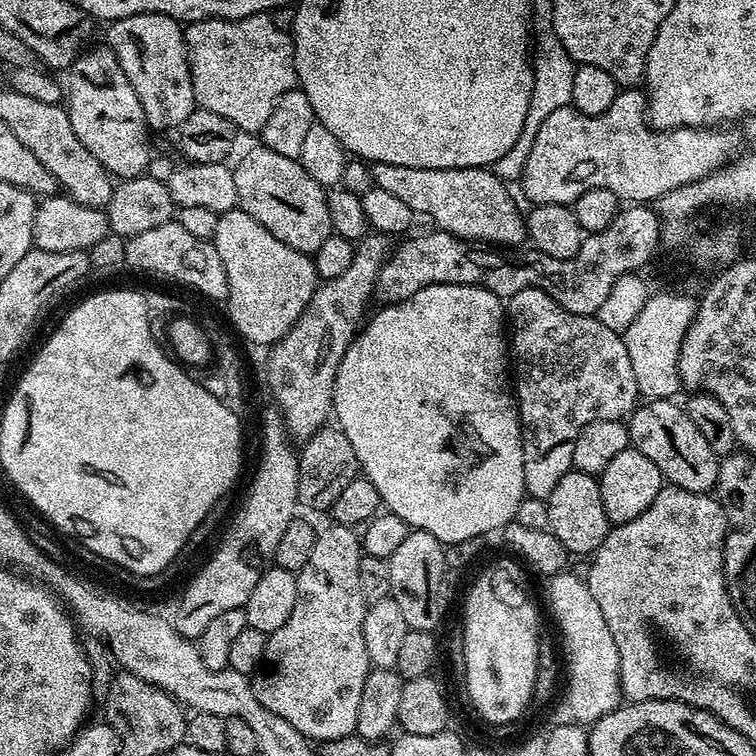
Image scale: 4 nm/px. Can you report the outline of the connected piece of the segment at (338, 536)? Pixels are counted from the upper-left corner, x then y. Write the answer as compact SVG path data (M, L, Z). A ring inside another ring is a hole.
M332 524L325 532L324 529L317 531L314 550L310 558L306 558L306 566L296 573L298 599L294 610L290 619L269 635L262 671L254 680L258 702L262 702L266 710L286 718L294 730L313 742L337 740L355 733L358 704L370 671L366 642L362 639L362 622L368 604L358 578L362 540L352 532L355 531L346 524Z

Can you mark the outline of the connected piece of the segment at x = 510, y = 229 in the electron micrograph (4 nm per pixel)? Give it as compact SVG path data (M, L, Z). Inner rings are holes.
M394 162L372 164L372 182L375 187L395 194L401 202L410 206L413 214L425 212L432 216L437 229L463 240L471 240L489 246L520 246L525 243L528 225L525 213L520 213L514 197L508 193L509 185L497 178L491 167L486 168L419 168L418 166L394 166Z

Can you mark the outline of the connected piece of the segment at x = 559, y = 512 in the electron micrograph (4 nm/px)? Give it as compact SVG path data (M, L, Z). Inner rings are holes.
M575 470L567 472L554 486L554 490L547 498L548 509L550 510L550 522L547 529L566 546L566 550L573 557L588 558L592 553L602 546L604 539L608 537L610 525L606 518L606 510L602 506L602 490L597 477L577 472Z

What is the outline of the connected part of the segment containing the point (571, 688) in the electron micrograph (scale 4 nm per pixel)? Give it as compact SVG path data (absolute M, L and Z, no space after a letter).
M562 570L556 573L555 576L549 579L548 586L548 600L550 602L551 610L556 614L556 620L562 634L562 642L564 644L564 652L562 648L562 654L566 656L566 670L569 673L568 686L566 688L566 701L569 704L573 721L580 723L581 725L588 726L599 721L606 714L613 711L613 709L619 707L622 700L622 693L620 691L620 655L617 650L617 643L614 642L614 636L610 634L609 628L606 626L606 620L602 615L602 610L598 607L598 602L595 601L594 596L590 593L587 583L574 576L571 571Z

